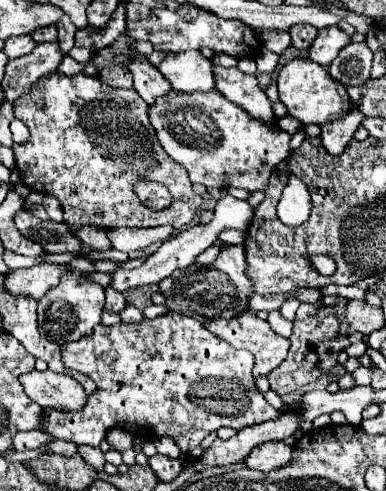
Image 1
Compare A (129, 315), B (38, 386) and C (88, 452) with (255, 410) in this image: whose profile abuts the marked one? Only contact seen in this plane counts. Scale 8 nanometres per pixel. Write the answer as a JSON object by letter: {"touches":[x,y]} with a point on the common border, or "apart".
{"A":{"touches":[132,322]},"B":{"touches":[67,411]},"C":{"touches":[88,444]}}

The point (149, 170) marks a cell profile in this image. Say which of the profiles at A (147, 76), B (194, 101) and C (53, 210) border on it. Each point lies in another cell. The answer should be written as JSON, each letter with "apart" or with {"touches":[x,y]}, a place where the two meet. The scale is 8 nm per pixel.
{"A":{"touches":[140,96]},"B":{"touches":[164,149]},"C":{"touches":[59,203]}}

